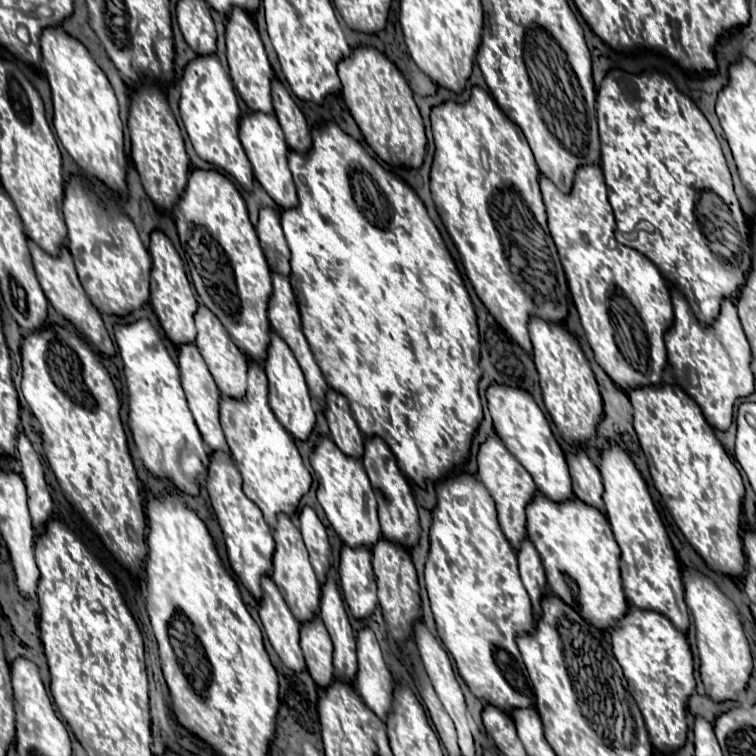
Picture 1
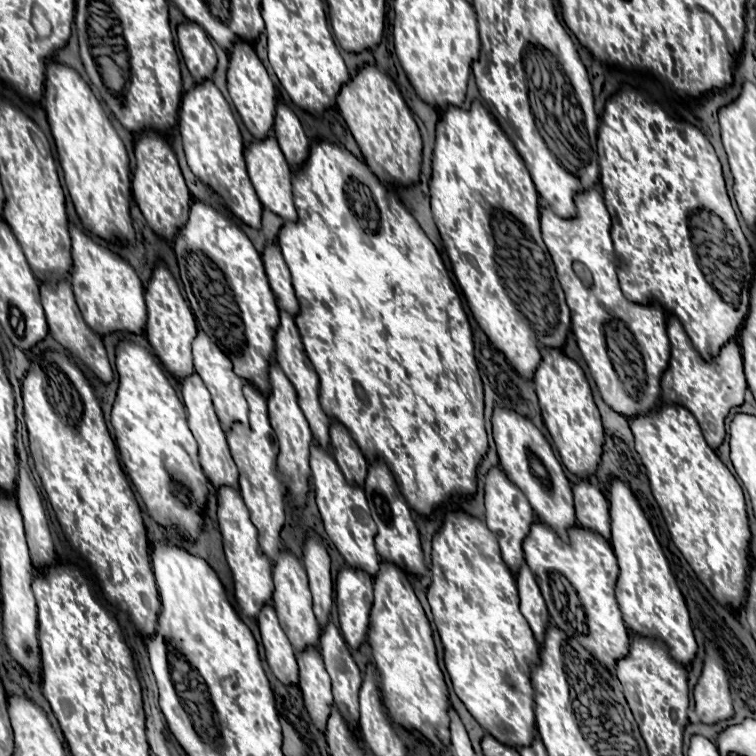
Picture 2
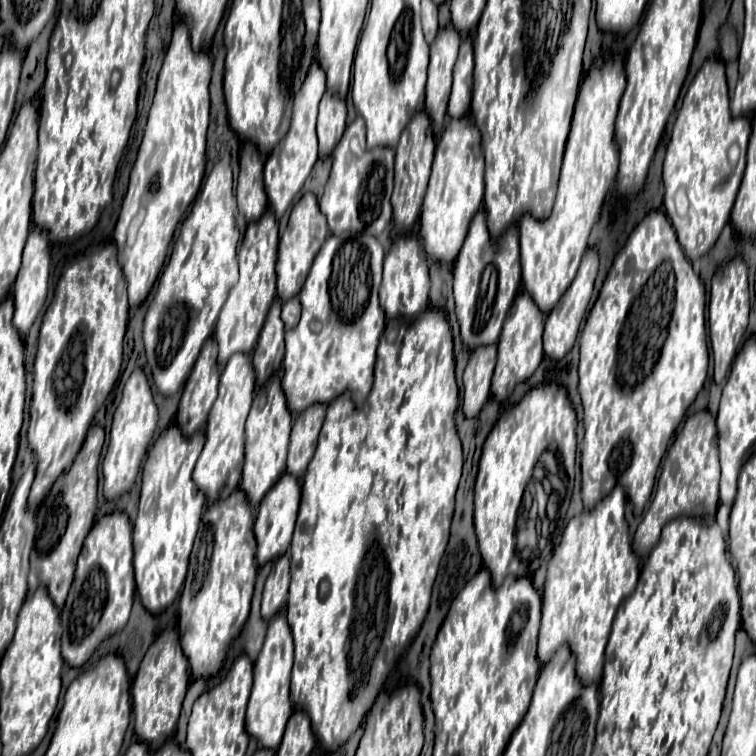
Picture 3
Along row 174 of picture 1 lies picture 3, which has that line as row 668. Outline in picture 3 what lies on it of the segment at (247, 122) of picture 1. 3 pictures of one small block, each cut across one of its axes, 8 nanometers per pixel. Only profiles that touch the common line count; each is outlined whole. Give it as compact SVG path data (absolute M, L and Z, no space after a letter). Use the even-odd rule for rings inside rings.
M280 612L272 618L268 624L268 634L264 648L254 664L254 686L248 702L246 712L246 732L254 736L262 748L278 750L278 744L282 742L286 722L292 714L292 702L290 702L290 670L294 664L294 644L290 626L286 622L286 614Z

